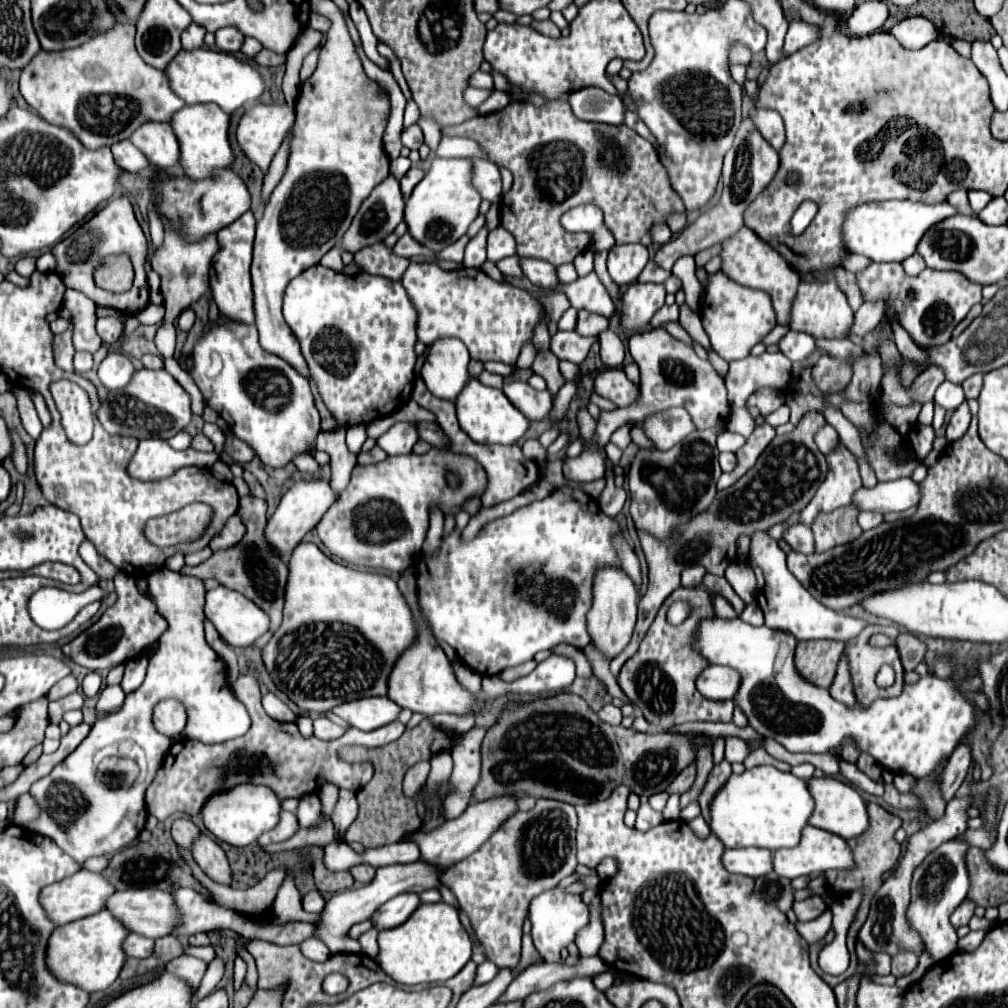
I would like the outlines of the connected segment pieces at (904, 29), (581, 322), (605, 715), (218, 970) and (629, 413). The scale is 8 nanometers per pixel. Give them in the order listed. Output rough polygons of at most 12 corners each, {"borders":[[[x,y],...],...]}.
{"borders":[[[922,16],[898,22],[892,36],[904,48],[922,48],[938,38]],[[578,312],[576,332],[598,336],[608,328],[606,316]],[[606,704],[598,712],[600,720],[618,726],[622,720],[620,708]],[[223,960],[209,963],[193,1006],[213,992],[223,978]],[[654,328],[630,338],[640,402],[602,410],[584,452],[652,410],[682,406],[722,430],[724,378],[692,346]]]}

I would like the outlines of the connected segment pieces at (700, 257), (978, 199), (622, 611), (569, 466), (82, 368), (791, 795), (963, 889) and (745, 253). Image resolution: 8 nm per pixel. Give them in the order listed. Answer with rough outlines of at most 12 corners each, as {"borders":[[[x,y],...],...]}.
{"borders":[[[714,245],[699,252],[694,258],[697,267],[704,266],[720,251]],[[968,192],[972,212],[978,212],[992,200],[988,192]],[[596,572],[592,642],[620,654],[636,624],[638,592],[626,572]],[[602,452],[564,458],[564,474],[576,482],[604,478]],[[76,352],[74,370],[84,374],[92,368],[92,354]],[[732,774],[712,802],[726,848],[794,848],[814,812],[806,780]],[[966,840],[912,878],[908,920],[934,960],[956,952],[948,918],[970,890]],[[744,228],[722,242],[722,272],[770,294],[788,324],[796,272]]]}

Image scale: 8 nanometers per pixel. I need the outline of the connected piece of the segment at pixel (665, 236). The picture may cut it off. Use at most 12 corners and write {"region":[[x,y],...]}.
{"region":[[666,222],[650,228],[654,244],[670,242],[672,232]]}

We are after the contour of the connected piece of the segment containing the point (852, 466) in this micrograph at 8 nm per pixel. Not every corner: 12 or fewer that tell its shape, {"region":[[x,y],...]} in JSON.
{"region":[[842,442],[826,454],[828,474],[800,514],[848,506],[862,488],[858,458]]}

